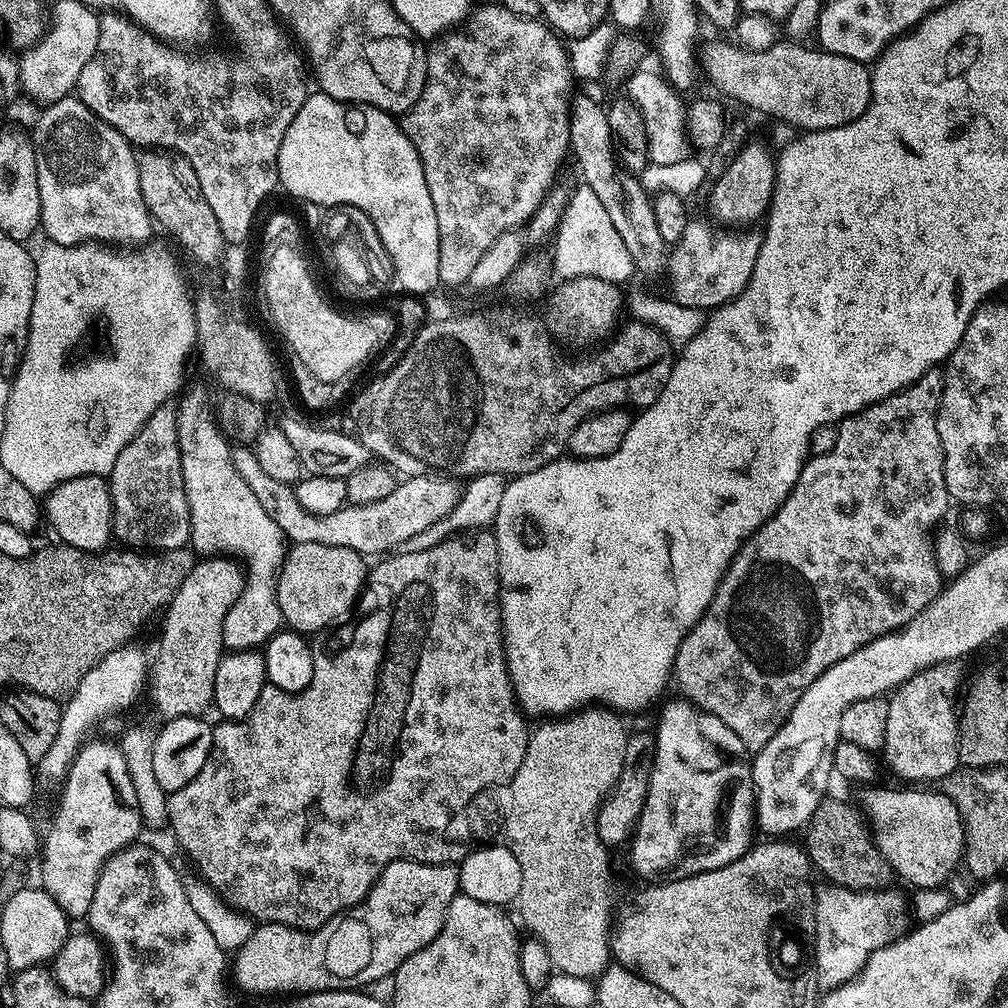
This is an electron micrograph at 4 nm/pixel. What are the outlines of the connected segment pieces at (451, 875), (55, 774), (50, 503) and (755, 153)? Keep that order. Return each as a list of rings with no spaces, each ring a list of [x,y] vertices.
[[[392,860],[382,871],[380,872],[380,877],[376,880],[375,884],[372,885],[371,888],[368,890],[368,895],[365,896],[364,901],[360,904],[357,904],[354,909],[354,914],[351,911],[342,912],[338,916],[332,916],[328,919],[321,926],[321,928],[314,928],[311,931],[305,930],[303,928],[291,928],[290,926],[286,926],[285,924],[266,924],[261,923],[259,926],[253,927],[252,933],[248,938],[246,938],[243,945],[238,948],[234,952],[234,957],[236,957],[236,961],[234,959],[231,961],[230,964],[230,976],[233,976],[236,979],[236,984],[238,987],[241,988],[244,992],[249,992],[252,996],[268,996],[271,992],[288,992],[284,994],[311,994],[313,992],[339,992],[341,990],[356,990],[359,989],[361,986],[368,986],[364,984],[372,984],[375,980],[384,980],[387,981],[389,977],[391,977],[395,972],[398,970],[398,966],[402,966],[402,962],[406,962],[406,958],[410,958],[410,954],[414,954],[418,950],[422,950],[422,946],[426,946],[428,943],[431,942],[438,934],[438,930],[442,930],[442,922],[444,921],[444,915],[446,914],[446,910],[448,909],[448,904],[452,900],[452,897],[457,895],[458,887],[457,887],[457,869],[452,866],[445,866],[443,864],[420,864],[417,860]]]
[[[120,656],[120,660],[101,660],[84,675],[82,682],[71,696],[67,697],[63,705],[61,721],[58,727],[58,736],[50,750],[38,763],[38,772],[48,780],[59,781],[68,775],[72,767],[72,760],[76,757],[80,735],[87,728],[95,726],[99,720],[128,708],[136,700],[140,692],[140,683],[145,683],[150,672],[150,664],[140,664],[140,656]]]
[[[79,476],[57,484],[42,500],[42,512],[48,515],[48,524],[56,531],[56,540],[83,552],[99,553],[110,541],[112,504],[109,481],[104,476]]]
[[[747,143],[727,168],[726,174],[715,183],[713,193],[706,205],[706,211],[724,224],[728,230],[744,230],[755,220],[765,219],[768,205],[772,203],[772,191],[776,185],[776,160],[760,144]]]

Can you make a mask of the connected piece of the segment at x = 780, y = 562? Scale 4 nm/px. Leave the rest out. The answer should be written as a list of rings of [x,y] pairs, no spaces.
[[[933,370],[922,374],[922,378],[918,378],[901,392],[895,392],[885,400],[839,421],[836,428],[837,442],[833,449],[804,461],[804,468],[798,474],[798,482],[794,490],[790,490],[786,502],[782,502],[780,509],[741,546],[732,560],[732,565],[720,579],[710,606],[680,644],[674,669],[674,684],[680,687],[679,695],[689,704],[694,704],[703,712],[714,714],[714,718],[726,722],[726,726],[730,726],[730,730],[738,734],[745,753],[760,752],[762,746],[766,746],[766,742],[774,738],[782,722],[786,722],[790,710],[794,710],[794,702],[802,698],[806,686],[810,686],[814,678],[834,666],[834,662],[842,662],[842,658],[854,654],[854,650],[877,640],[879,636],[905,628],[918,614],[922,614],[922,610],[926,610],[926,606],[930,606],[930,602],[934,602],[934,598],[939,594],[942,577],[935,560],[934,533],[938,528],[936,523],[947,514],[948,504],[950,505],[944,477],[942,442],[936,429],[936,411],[940,409],[943,389],[943,371]]]

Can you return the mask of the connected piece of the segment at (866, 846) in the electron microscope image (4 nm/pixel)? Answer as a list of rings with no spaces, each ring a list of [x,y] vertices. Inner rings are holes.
[[[825,798],[814,810],[814,814],[808,819],[806,833],[808,832],[808,844],[806,851],[811,867],[821,872],[827,881],[835,884],[841,884],[844,888],[858,888],[861,890],[875,890],[889,883],[888,879],[893,879],[894,873],[892,867],[884,860],[884,855],[876,849],[875,841],[870,837],[869,831],[862,823],[861,817],[852,810],[848,804],[843,804],[840,800]]]

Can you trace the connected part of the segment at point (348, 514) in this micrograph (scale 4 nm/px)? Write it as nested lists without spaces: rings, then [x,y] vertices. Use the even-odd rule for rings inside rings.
[[[233,447],[232,461],[234,470],[242,474],[242,482],[250,486],[262,510],[266,510],[266,514],[270,514],[270,518],[278,522],[278,530],[282,530],[282,534],[292,544],[322,542],[322,546],[346,546],[346,550],[359,552],[365,558],[376,555],[379,557],[399,549],[406,542],[406,538],[414,538],[414,534],[422,534],[426,526],[434,526],[434,522],[446,518],[446,514],[450,514],[450,510],[458,506],[462,495],[459,479],[439,474],[409,476],[401,479],[396,489],[386,494],[386,498],[378,498],[378,502],[349,505],[334,510],[334,514],[318,516],[298,506],[293,485],[277,482],[276,479],[270,478],[270,474],[264,473],[251,447]]]

